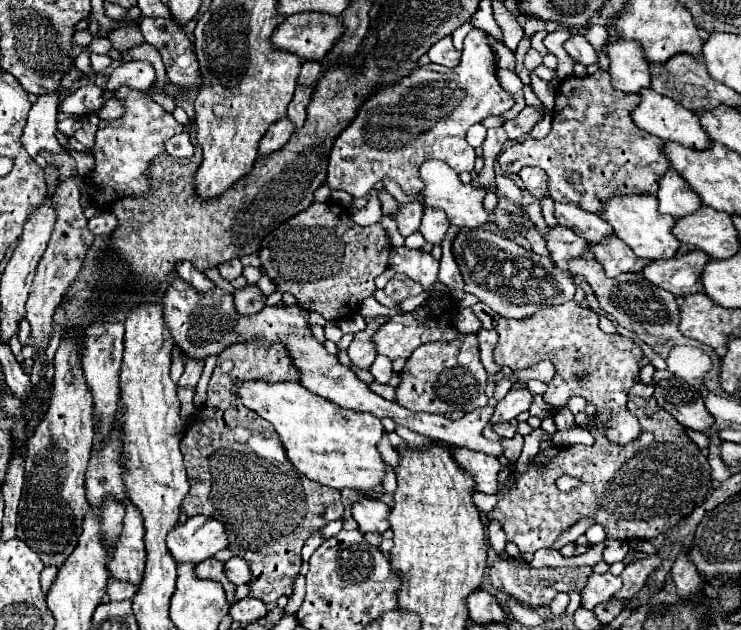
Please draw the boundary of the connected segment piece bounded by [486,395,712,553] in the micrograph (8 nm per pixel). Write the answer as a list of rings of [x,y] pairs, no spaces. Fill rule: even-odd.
[[[630,395],[628,409],[642,423],[638,441],[628,445],[610,443],[602,431],[609,415],[595,413],[590,417],[594,425],[590,433],[596,437],[592,447],[550,447],[532,459],[526,473],[512,475],[514,483],[510,491],[486,517],[502,525],[508,541],[516,543],[520,553],[536,553],[538,549],[552,547],[582,517],[594,517],[596,523],[606,527],[612,539],[654,539],[676,527],[706,501],[706,495],[712,491],[710,463],[702,455],[702,449],[686,435],[686,429],[668,411],[662,411],[654,397]],[[560,475],[580,477],[582,487],[570,493],[558,491],[556,479]]]

